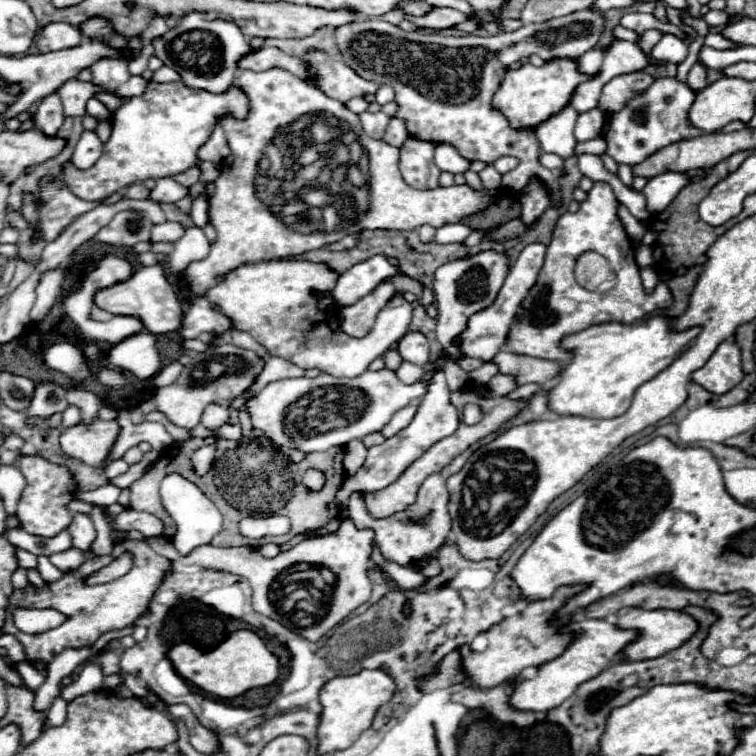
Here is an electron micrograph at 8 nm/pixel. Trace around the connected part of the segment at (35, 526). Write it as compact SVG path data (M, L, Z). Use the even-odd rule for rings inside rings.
M20 458L18 468L26 476L26 488L18 500L18 510L16 518L28 534L42 536L42 538L52 538L60 530L64 530L72 522L72 514L68 512L66 504L72 500L70 490L74 488L72 476L64 466L54 466L44 458Z

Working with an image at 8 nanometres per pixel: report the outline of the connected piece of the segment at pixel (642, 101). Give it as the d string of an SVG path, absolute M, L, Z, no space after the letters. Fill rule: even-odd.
M654 80L650 88L630 98L620 112L610 114L610 126L604 134L604 140L608 144L606 154L610 154L616 162L636 166L642 160L646 160L652 152L668 144L702 134L698 128L692 128L692 122L688 120L688 108L692 106L694 98L696 94L684 82Z

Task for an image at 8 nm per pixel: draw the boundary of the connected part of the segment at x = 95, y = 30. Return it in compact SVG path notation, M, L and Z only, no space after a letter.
M86 20L84 28L80 28L80 34L84 38L110 38L110 44L124 44L122 36L116 36L104 20Z

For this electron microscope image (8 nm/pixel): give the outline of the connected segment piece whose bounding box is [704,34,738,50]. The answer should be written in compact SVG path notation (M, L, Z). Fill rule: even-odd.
M708 34L704 44L708 44L708 46L716 46L716 48L720 48L720 50L726 48L726 46L730 46L730 48L738 48L738 44L734 44L734 42L728 44L728 40L726 40L722 34Z

